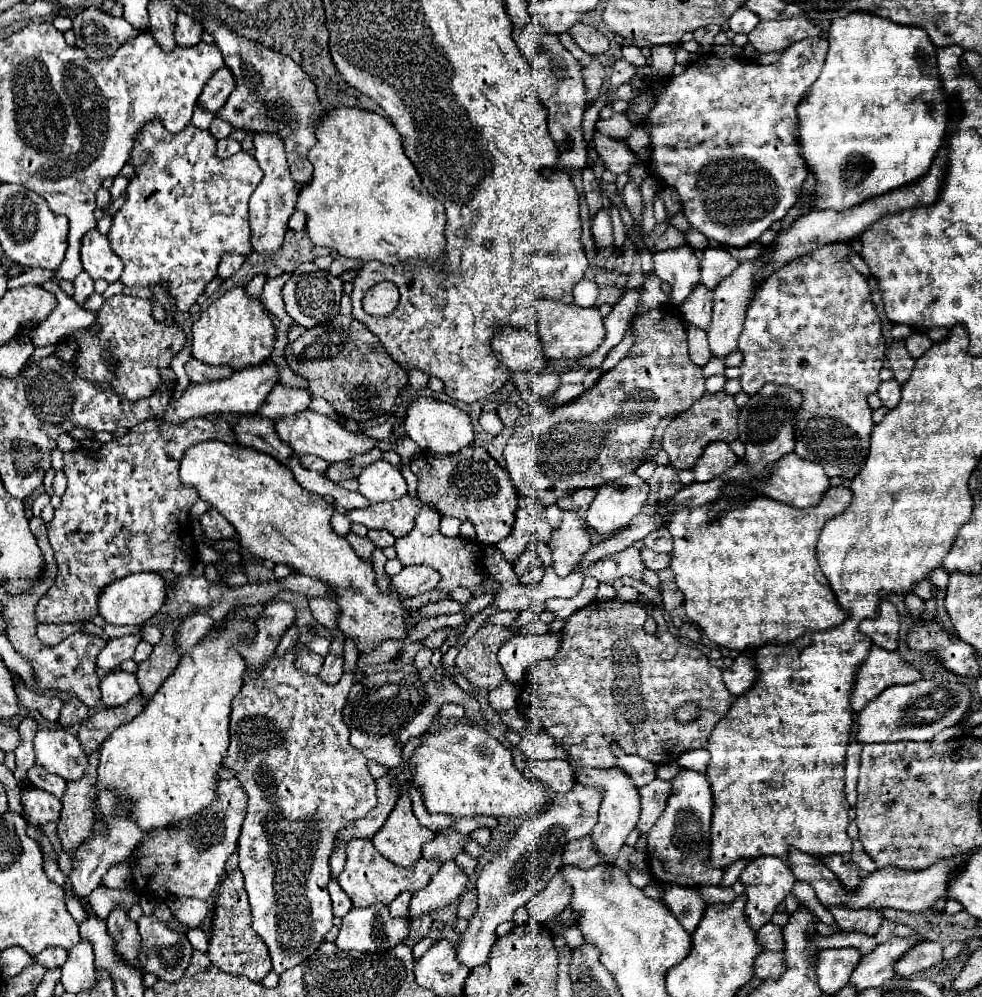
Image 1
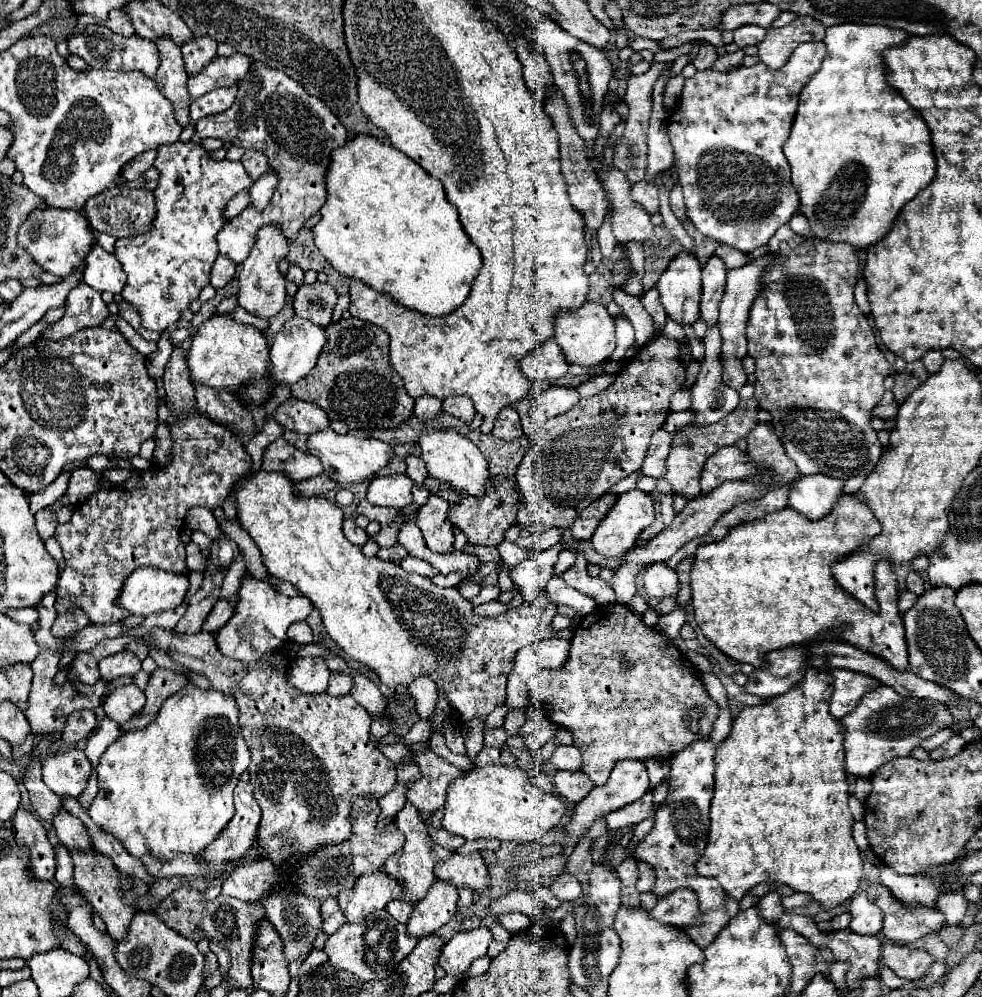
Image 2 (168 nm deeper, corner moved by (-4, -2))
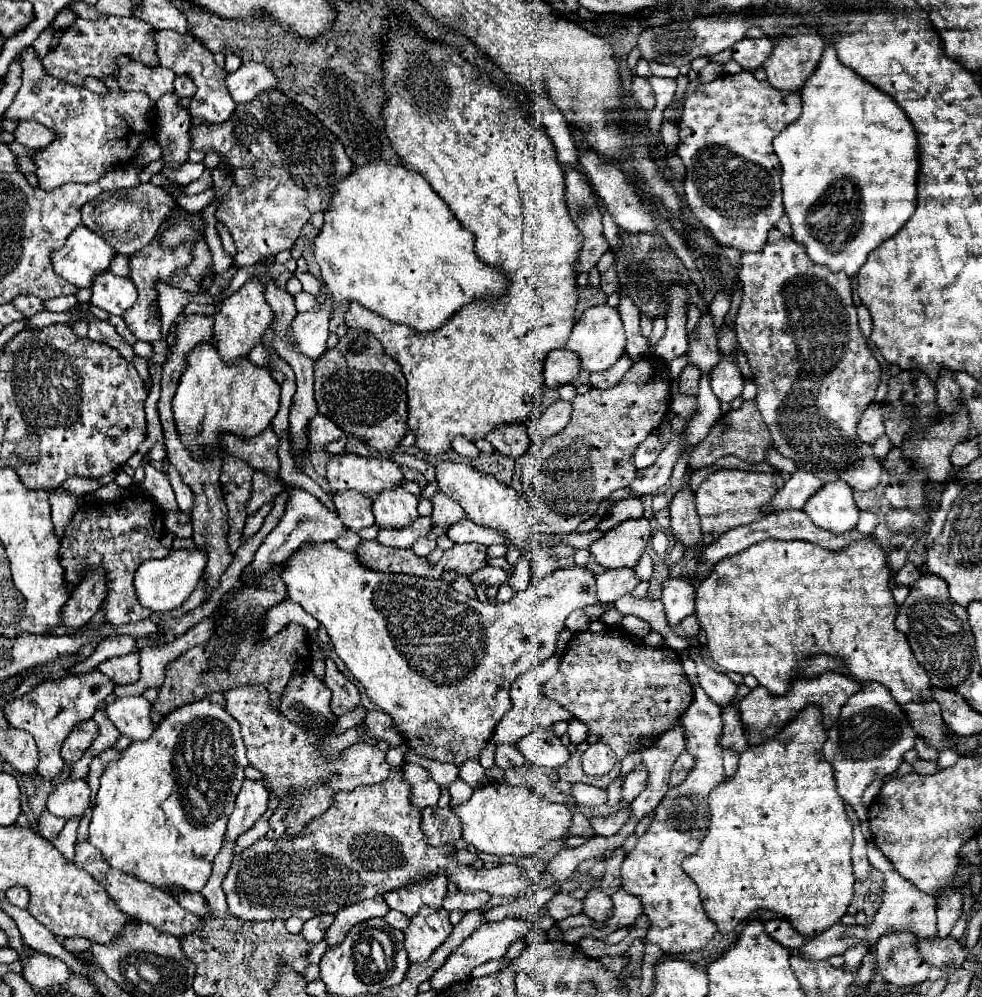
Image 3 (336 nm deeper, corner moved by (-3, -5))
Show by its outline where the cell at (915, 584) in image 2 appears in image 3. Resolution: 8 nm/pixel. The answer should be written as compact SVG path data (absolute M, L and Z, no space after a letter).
M906 563L906 565L896 573L894 583L896 583L896 585L906 585L906 587L910 587L918 577L920 577L920 569L918 569L916 565L912 565L912 563Z

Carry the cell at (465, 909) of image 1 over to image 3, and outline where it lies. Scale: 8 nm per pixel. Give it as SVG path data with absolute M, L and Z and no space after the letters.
M556 893L552 901L548 901L548 915L552 915L556 921L570 917L570 915L580 915L584 909L584 901L574 899L572 895L566 893Z

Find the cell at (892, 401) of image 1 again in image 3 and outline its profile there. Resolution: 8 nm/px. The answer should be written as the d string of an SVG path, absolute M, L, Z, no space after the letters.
M872 403L862 419L858 421L858 439L864 439L866 445L874 443L880 435L884 435L884 423L882 423L882 415L880 415L880 405Z

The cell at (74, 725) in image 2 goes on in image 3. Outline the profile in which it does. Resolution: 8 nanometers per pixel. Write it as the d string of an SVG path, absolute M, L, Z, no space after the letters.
M88 719L84 723L78 723L72 733L66 737L66 741L62 743L62 759L66 765L72 765L76 763L84 751L94 743L94 739L98 737L98 725L94 719Z

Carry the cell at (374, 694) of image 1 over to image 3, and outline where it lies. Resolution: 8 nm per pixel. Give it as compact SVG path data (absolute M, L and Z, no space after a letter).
M500 745L496 749L496 765L502 771L516 769L516 767L522 767L526 763L528 763L528 759L524 755L520 755L520 751L518 751L516 745Z

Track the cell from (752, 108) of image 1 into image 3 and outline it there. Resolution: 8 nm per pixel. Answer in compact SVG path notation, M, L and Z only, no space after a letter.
M750 71L720 75L712 83L700 85L686 99L682 121L678 125L678 155L686 165L684 195L688 209L720 245L740 251L760 251L768 231L784 215L784 205L780 203L780 163L774 155L772 139L796 117L800 117L800 93L784 95L784 91L768 87L766 81L758 81Z

